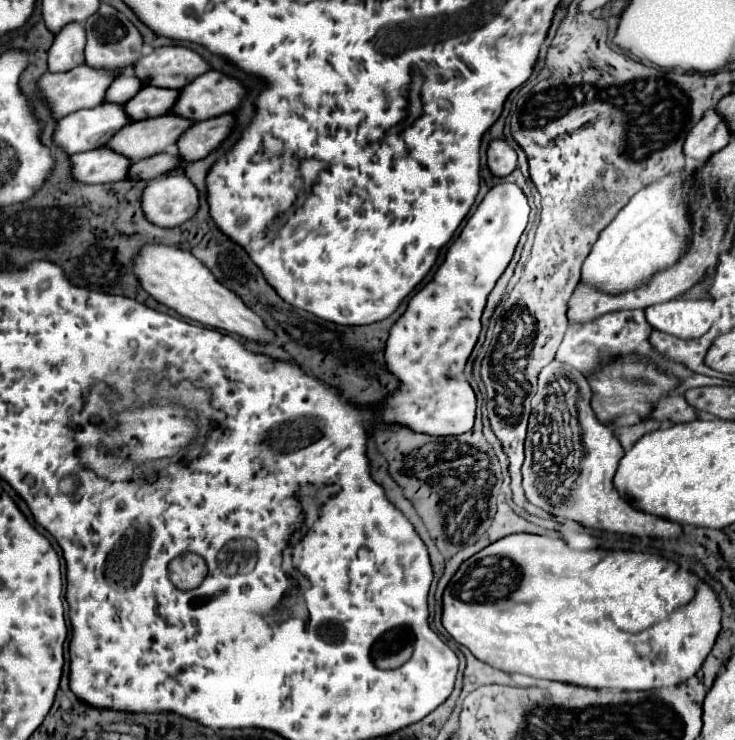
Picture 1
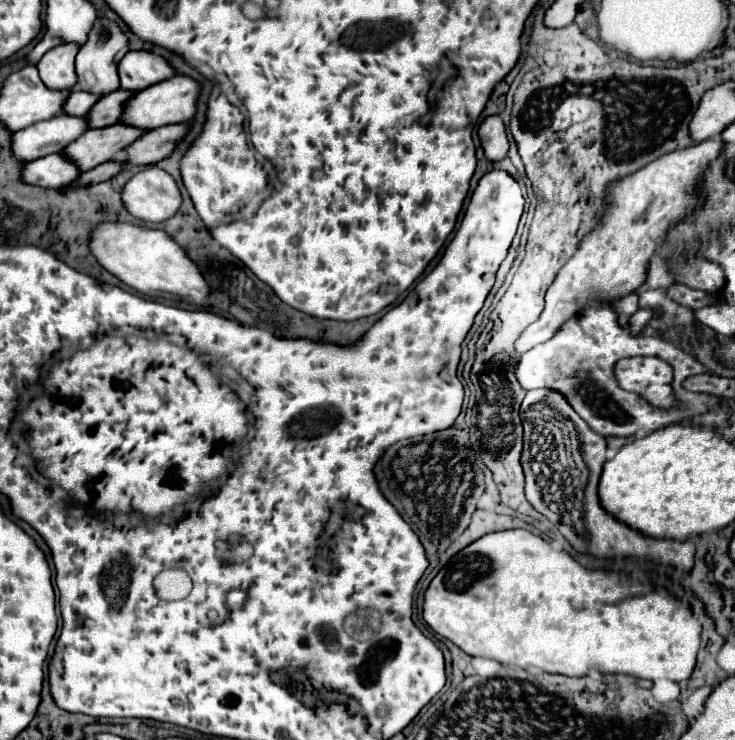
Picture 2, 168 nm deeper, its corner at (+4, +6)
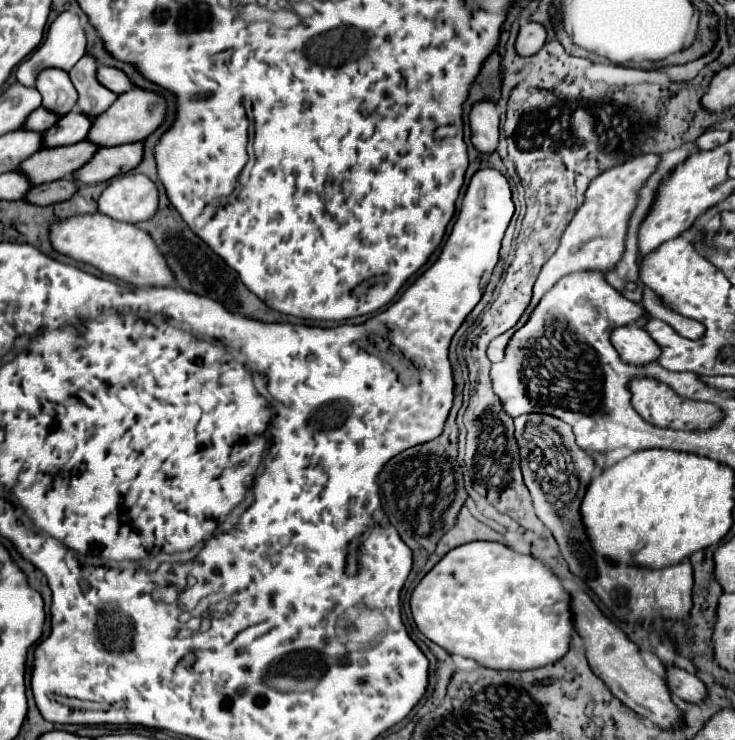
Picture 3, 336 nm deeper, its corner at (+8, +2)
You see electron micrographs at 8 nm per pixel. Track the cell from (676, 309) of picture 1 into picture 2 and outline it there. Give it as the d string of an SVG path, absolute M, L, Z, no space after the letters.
M637 310L637 312L631 316L629 324L627 324L627 332L629 332L631 336L639 336L641 330L649 324L649 320L651 320L653 316L655 316L653 310Z

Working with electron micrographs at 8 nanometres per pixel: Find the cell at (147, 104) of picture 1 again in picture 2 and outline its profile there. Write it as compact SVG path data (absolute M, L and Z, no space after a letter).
M111 92L107 96L101 96L101 100L87 112L87 124L91 124L89 128L105 128L111 124L117 124L121 112L123 112L123 100L129 100L133 92Z

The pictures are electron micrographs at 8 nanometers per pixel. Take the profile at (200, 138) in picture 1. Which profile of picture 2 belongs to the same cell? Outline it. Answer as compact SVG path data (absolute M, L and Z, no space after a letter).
M181 124L149 130L125 148L127 154L125 164L139 164L139 166L155 164L163 160L183 136L185 136L185 126Z

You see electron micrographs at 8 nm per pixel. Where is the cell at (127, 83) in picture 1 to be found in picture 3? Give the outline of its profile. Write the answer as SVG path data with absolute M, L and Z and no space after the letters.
M41 106L35 112L31 112L31 116L25 122L25 128L37 130L37 132L45 132L51 126L55 126L57 120L59 120L59 114L55 114L55 112L51 112L51 110L47 110L47 108Z

